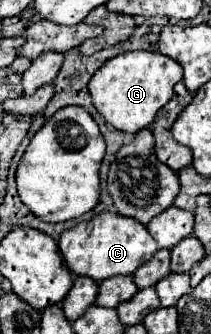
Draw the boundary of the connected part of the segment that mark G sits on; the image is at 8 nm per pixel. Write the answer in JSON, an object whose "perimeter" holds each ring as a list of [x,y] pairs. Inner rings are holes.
{"perimeter":[[[124,52],[108,60],[90,80],[90,94],[96,110],[120,132],[136,134],[152,128],[158,110],[170,100],[174,84],[182,80],[182,66],[160,52]]]}

